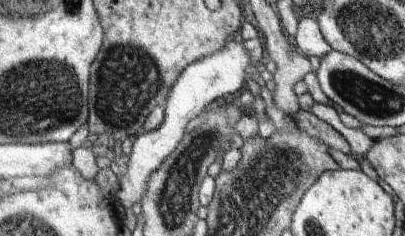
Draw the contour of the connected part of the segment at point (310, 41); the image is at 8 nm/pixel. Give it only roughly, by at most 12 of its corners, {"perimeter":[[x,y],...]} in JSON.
{"perimeter":[[299,16],[292,40],[307,57],[321,59],[332,45],[318,19]]}

